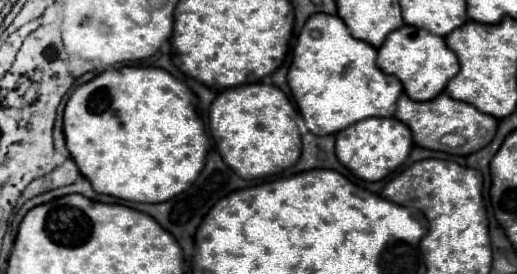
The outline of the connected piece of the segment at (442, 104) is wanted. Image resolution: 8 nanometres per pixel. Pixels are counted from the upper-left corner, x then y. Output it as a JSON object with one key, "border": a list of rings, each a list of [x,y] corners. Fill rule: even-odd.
{"border":[[[405,93],[399,97],[397,101],[397,111],[395,111],[395,119],[403,121],[411,133],[413,133],[413,141],[419,147],[425,149],[435,149],[435,151],[447,151],[453,155],[471,155],[479,149],[483,149],[495,135],[497,131],[497,119],[487,115],[487,113],[479,113],[479,109],[475,109],[473,105],[467,105],[463,101],[455,101],[451,99],[447,93],[441,93],[439,97],[419,103],[409,99]],[[447,133],[459,133],[465,137],[465,145],[457,147],[457,149],[449,149],[445,145],[441,145],[441,137]]]}

